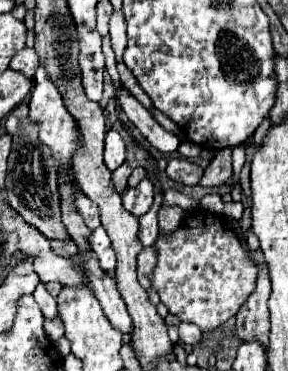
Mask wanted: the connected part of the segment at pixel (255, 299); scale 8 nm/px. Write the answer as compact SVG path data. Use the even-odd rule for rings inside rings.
M250 249L248 255L258 267L258 279L254 293L244 301L242 309L236 315L236 335L242 341L256 339L262 341L268 347L268 331L270 331L270 321L268 321L268 307L266 301L270 297L270 279L268 279L268 267L262 257L262 249Z

